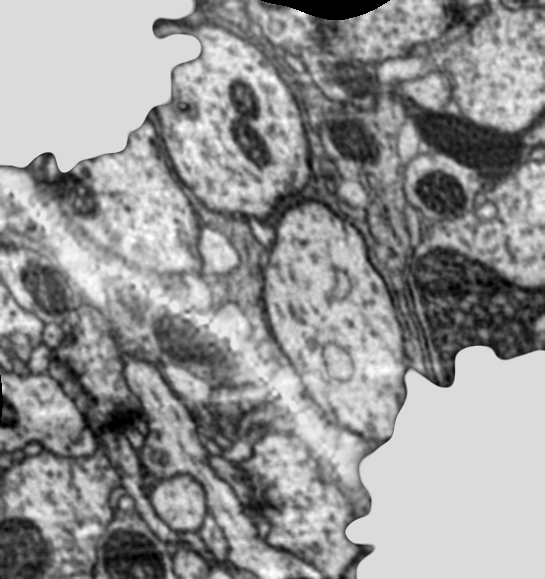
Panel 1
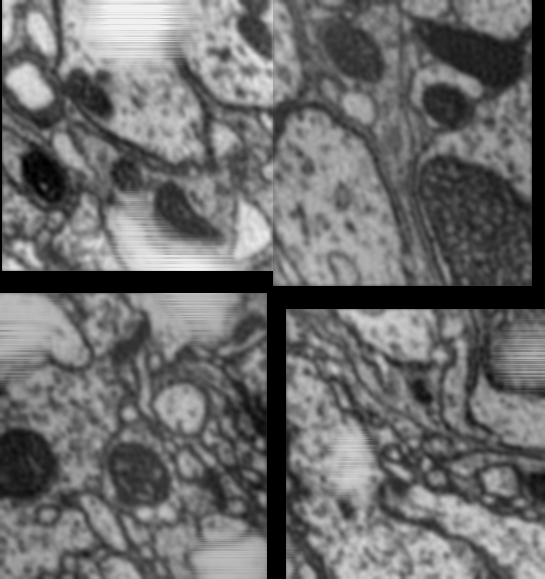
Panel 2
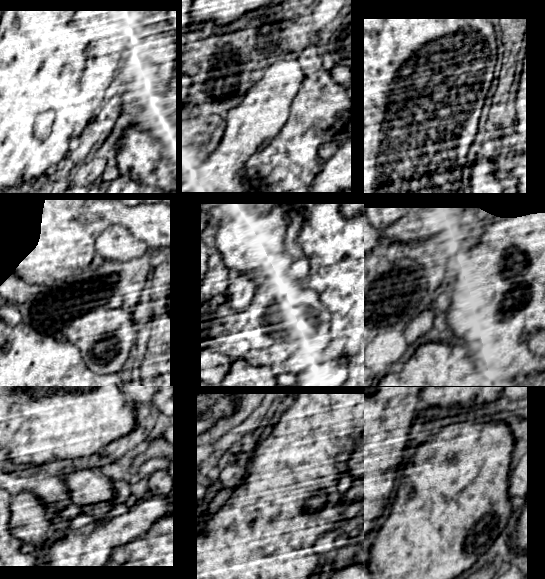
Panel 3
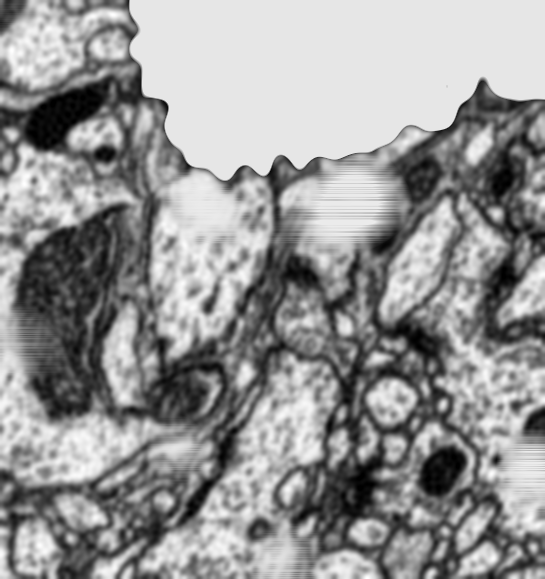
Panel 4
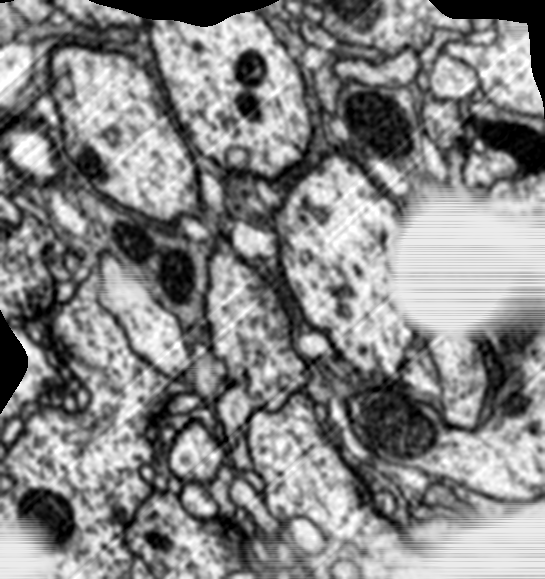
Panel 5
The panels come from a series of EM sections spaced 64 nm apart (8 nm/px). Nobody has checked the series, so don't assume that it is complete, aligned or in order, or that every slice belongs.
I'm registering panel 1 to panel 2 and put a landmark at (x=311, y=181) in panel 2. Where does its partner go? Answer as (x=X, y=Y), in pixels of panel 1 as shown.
(x=307, y=267)

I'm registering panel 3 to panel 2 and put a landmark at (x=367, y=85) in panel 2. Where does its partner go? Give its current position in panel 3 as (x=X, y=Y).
(x=376, y=332)

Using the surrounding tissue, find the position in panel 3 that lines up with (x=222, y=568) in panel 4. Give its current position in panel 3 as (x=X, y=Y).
(x=235, y=575)

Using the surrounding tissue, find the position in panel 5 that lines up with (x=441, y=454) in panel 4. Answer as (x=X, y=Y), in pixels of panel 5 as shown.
(x=154, y=523)

